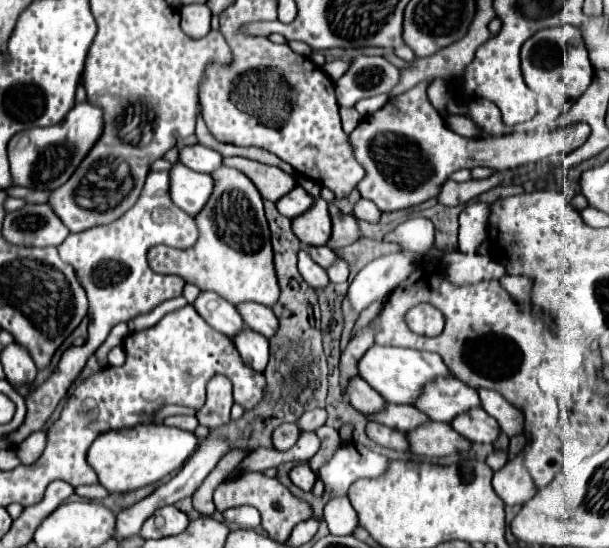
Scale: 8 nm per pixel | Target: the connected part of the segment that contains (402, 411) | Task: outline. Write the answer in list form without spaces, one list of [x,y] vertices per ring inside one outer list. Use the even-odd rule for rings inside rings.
[[[390,404],[390,410],[386,410],[386,414],[382,414],[382,418],[370,418],[370,420],[376,420],[390,428],[396,428],[404,434],[430,422],[430,418],[416,406],[394,406],[394,404]]]

